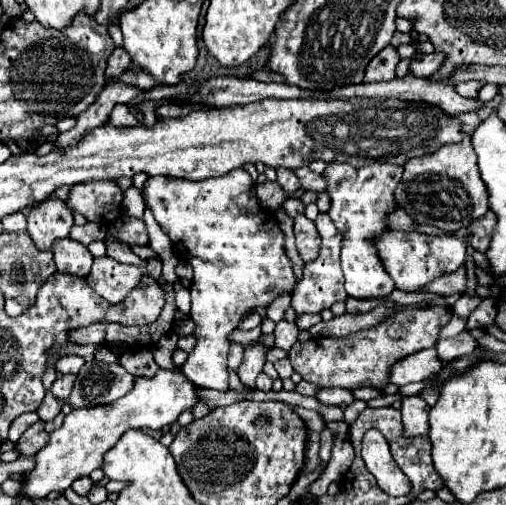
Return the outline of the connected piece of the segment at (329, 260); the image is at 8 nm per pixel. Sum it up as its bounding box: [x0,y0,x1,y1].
[293,215,347,313]

